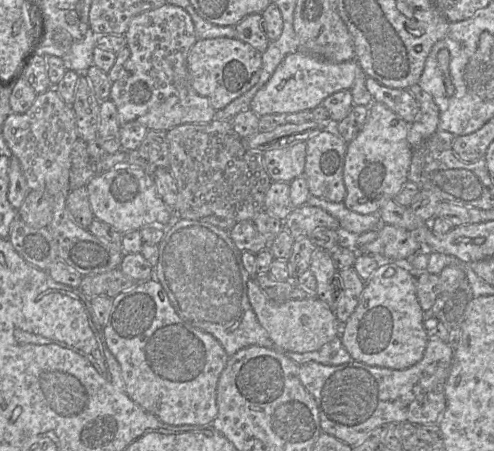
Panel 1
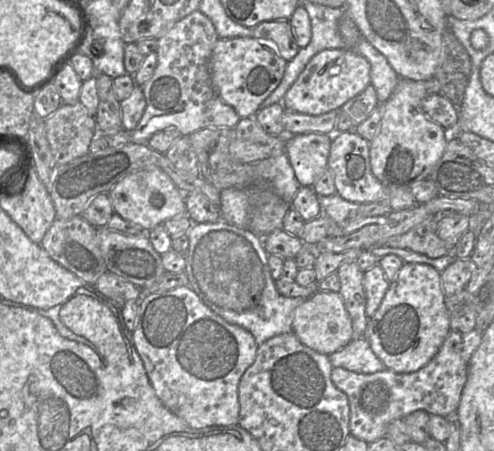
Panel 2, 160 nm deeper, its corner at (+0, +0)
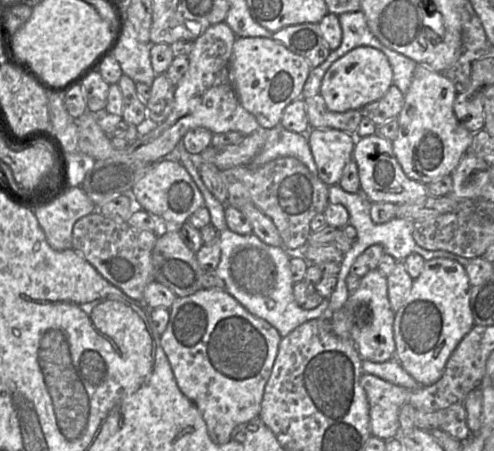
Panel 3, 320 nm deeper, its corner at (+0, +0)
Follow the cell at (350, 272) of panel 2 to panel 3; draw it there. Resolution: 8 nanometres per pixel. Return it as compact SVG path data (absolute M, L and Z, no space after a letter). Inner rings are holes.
M377 269L369 271L360 278L359 286L350 294L345 308L351 314L352 320L350 340L355 344L361 358L377 363L395 358L393 323L396 312L389 302L387 277Z

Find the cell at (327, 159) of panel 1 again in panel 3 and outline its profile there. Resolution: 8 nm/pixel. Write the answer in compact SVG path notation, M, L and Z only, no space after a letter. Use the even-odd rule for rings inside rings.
M377 134L356 141L352 160L357 164L360 193L369 202L389 202L395 205L417 203L428 196L427 185L408 178L394 152L392 141Z

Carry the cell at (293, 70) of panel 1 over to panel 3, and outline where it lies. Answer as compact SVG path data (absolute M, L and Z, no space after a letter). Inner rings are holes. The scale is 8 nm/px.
M358 47L337 59L325 72L321 82L321 95L329 110L345 112L360 110L379 100L393 85L393 72L387 56L372 47Z

